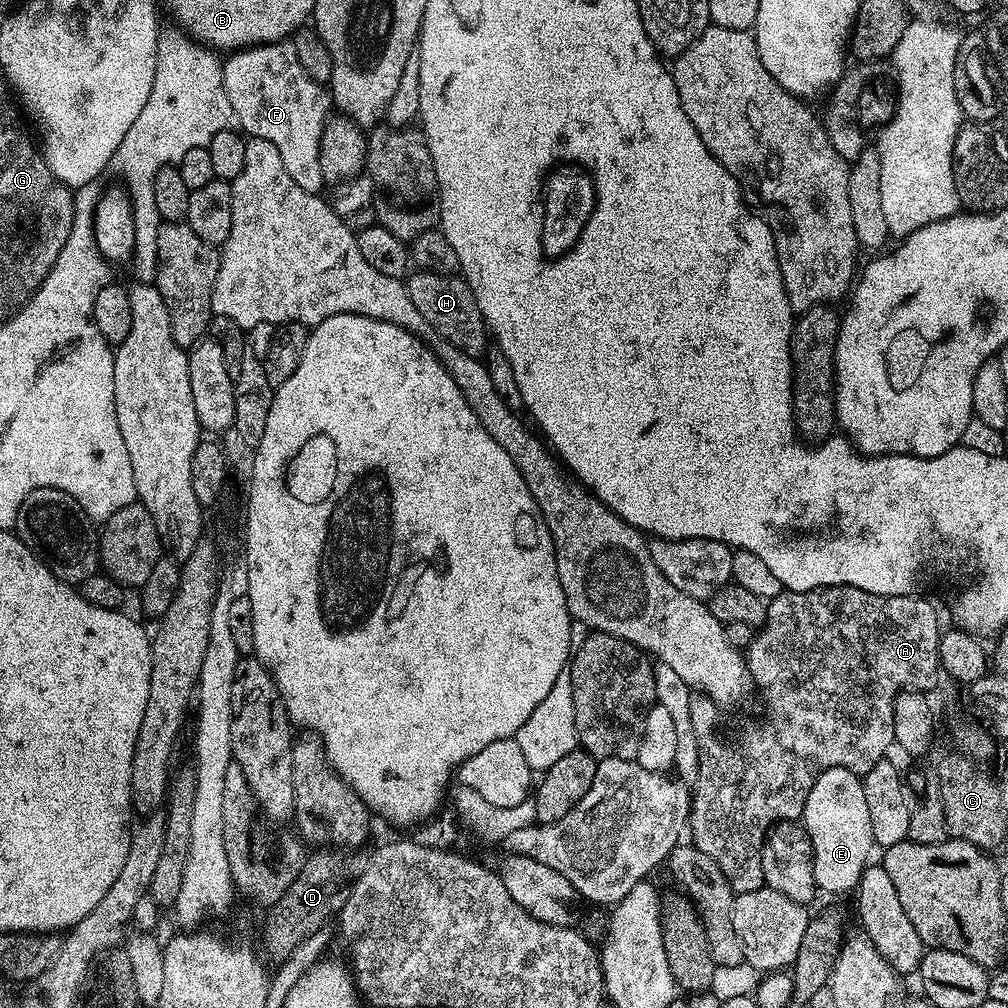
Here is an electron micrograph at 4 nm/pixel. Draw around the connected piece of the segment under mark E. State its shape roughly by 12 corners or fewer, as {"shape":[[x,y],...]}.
{"shape":[[861,775],[807,795],[817,889],[853,891],[874,849]]}

